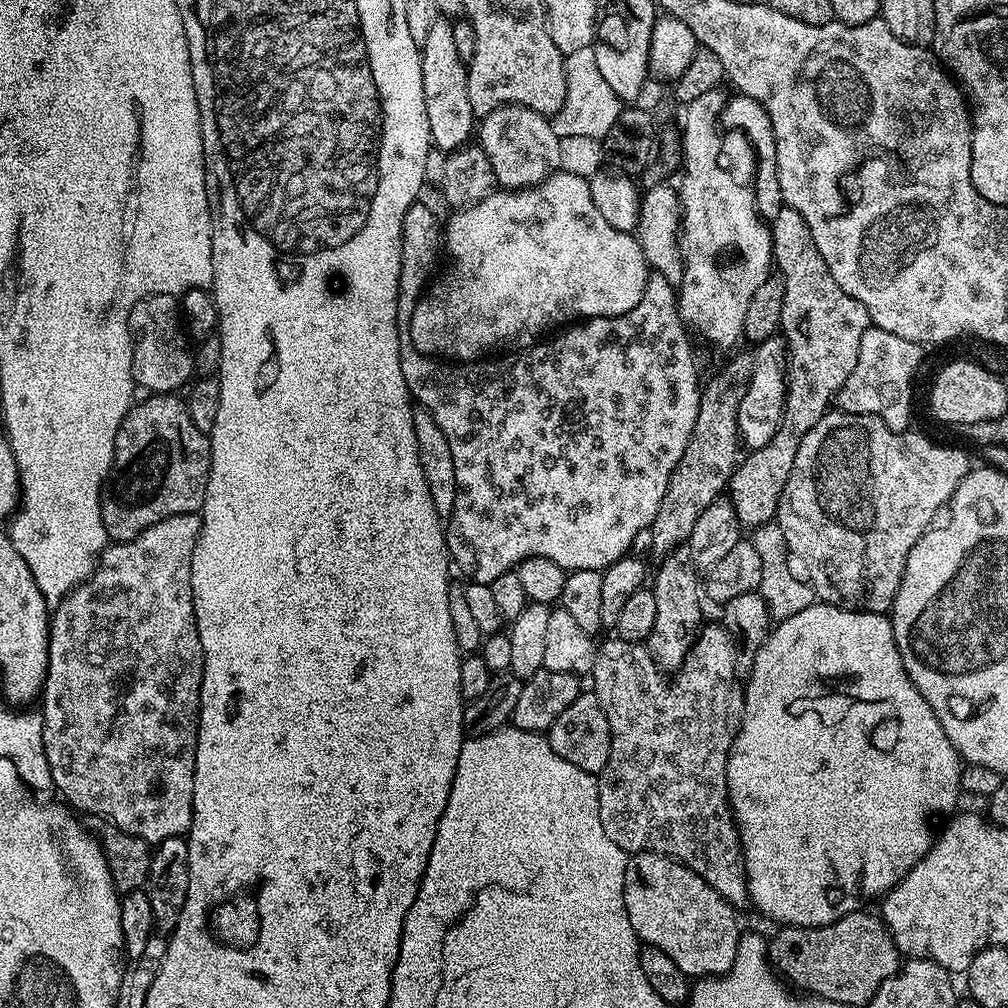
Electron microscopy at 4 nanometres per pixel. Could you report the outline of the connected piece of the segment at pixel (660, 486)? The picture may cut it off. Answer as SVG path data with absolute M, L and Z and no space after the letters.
M652 274L649 275L646 282L646 290L642 294L642 298L638 302L638 306L634 306L634 310L630 310L621 316L598 316L595 318L585 319L583 322L577 323L575 326L569 327L560 340L552 340L544 348L544 356L540 356L537 360L496 360L500 358L492 358L489 364L485 362L445 362L443 359L434 356L423 356L414 346L414 342L410 338L410 330L407 325L412 316L412 309L415 308L417 297L415 295L408 296L402 294L398 298L398 330L400 331L400 361L402 362L402 378L406 378L406 386L412 394L412 399L421 408L425 408L434 418L434 422L438 422L438 426L442 430L442 434L446 434L446 442L450 442L450 454L454 454L454 474L456 475L456 501L454 502L454 510L450 517L450 527L447 529L448 538L448 554L453 565L456 564L462 571L468 575L467 579L474 584L491 584L497 583L499 576L504 576L513 571L526 558L550 558L550 562L558 562L558 566L562 566L565 570L571 571L601 571L609 568L614 562L618 562L624 556L629 555L632 543L636 540L636 535L640 531L647 529L651 525L652 519L658 514L658 506L662 506L662 494L666 494L666 486L672 477L672 471L678 466L678 462L682 458L682 454L686 450L686 442L690 442L690 430L694 430L694 418L698 418L698 406L700 405L700 394L702 391L702 380L696 377L696 360L692 357L692 344L688 341L690 337L689 329L684 323L684 317L680 315L680 305L678 303L678 292L672 283L666 278Z

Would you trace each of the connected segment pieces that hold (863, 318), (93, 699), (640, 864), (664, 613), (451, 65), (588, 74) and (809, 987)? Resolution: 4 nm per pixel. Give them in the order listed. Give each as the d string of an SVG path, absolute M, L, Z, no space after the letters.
M787 206L778 210L778 214L770 221L770 231L774 268L785 282L785 301L782 302L779 331L784 334L784 340L788 343L787 388L777 432L766 446L749 451L748 457L745 460L743 457L732 473L730 499L741 525L748 530L755 530L775 517L786 478L790 478L790 470L794 470L794 454L798 454L802 438L806 438L806 434L810 434L810 430L814 430L814 426L818 426L821 418L833 407L836 391L844 385L846 378L850 378L850 370L854 370L858 362L858 346L862 346L862 334L870 327L868 307L845 294L842 286L834 282L834 274L830 274L826 266L826 258L822 258L818 246L814 246L814 234L810 234L810 226L806 226L806 218L802 218L798 210Z
M178 514L150 526L132 540L109 543L101 551L91 576L55 605L48 629L48 669L42 693L42 742L46 750L46 762L50 762L52 787L69 800L67 803L77 813L89 812L92 816L101 816L101 821L113 824L126 834L142 838L152 846L171 836L184 836L192 826L196 743L200 729L200 687L204 681L204 651L198 634L192 597L192 559L196 539L200 537L201 523L199 515Z
M637 852L629 855L624 883L624 905L630 918L630 926L641 945L657 948L682 970L689 978L720 978L734 966L734 954L738 952L738 942L742 939L742 927L736 921L737 909L718 894L694 870L679 864L668 856L653 852Z
M687 551L672 552L669 556L663 557L659 564L656 581L651 581L650 584L658 615L654 618L654 630L648 636L646 647L652 653L652 660L656 663L656 667L672 674L684 664L702 627L702 619L700 620L702 584L698 576L696 580L698 569L689 560Z
M438 18L426 34L426 42L420 50L422 62L422 94L426 98L426 122L430 122L432 143L444 154L451 154L457 148L465 147L473 139L474 125L478 118L472 113L467 90L468 65L459 57L454 46L453 21Z
M593 45L582 47L581 50L567 53L564 61L567 74L567 102L562 112L557 112L551 121L553 130L562 137L584 137L603 140L608 136L614 122L620 117L616 113L616 104L621 101L610 90L598 70L596 49Z
M867 911L851 912L838 918L838 922L827 924L821 928L781 927L780 933L774 938L771 937L766 951L773 969L785 981L788 979L787 983L793 989L801 988L801 990L796 989L801 993L817 992L822 999L833 1000L836 1004L867 1005L868 1000L878 990L878 986L882 986L882 982L886 982L886 978L890 978L898 972L902 963L902 953L897 950L894 938L888 933L883 919L874 914L871 916Z

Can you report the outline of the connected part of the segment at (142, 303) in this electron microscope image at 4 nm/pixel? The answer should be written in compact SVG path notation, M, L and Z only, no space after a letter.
M152 295L140 299L131 308L128 329L133 336L132 379L139 389L142 387L152 394L170 394L193 377L195 363L189 355L187 358L186 346L182 343L177 297Z

